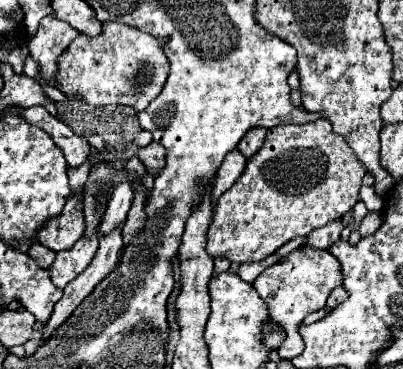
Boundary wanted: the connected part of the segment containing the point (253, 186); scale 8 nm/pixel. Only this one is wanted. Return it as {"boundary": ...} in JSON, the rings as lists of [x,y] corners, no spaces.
{"boundary":[[[326,118],[296,126],[276,126],[268,130],[264,146],[256,152],[248,164],[242,180],[226,190],[214,208],[214,220],[208,228],[208,254],[212,258],[226,258],[230,262],[256,262],[274,254],[282,244],[296,236],[308,236],[312,230],[340,220],[358,202],[358,190],[362,186],[364,166],[358,164],[352,148],[332,132]]]}

